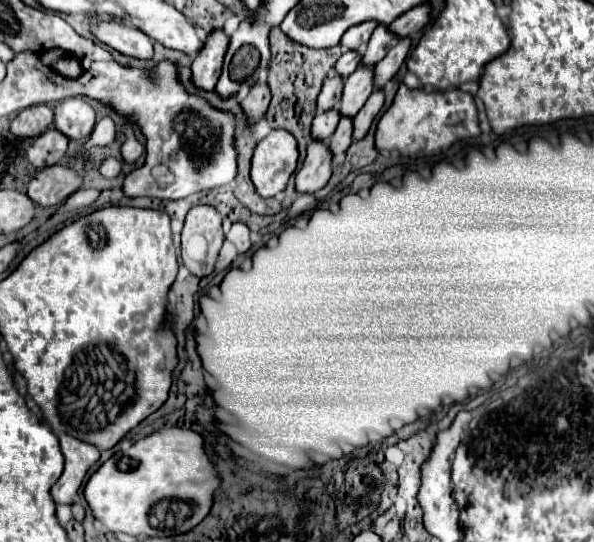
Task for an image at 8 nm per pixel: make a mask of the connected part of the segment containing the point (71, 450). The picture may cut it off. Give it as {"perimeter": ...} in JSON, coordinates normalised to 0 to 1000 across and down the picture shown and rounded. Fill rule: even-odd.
{"perimeter":[[[113,799],[99,803],[99,821],[109,843],[109,865],[99,887],[86,899],[93,928],[120,932],[130,917],[130,906],[150,869],[150,862],[167,847],[167,828],[143,814],[133,814]]]}

